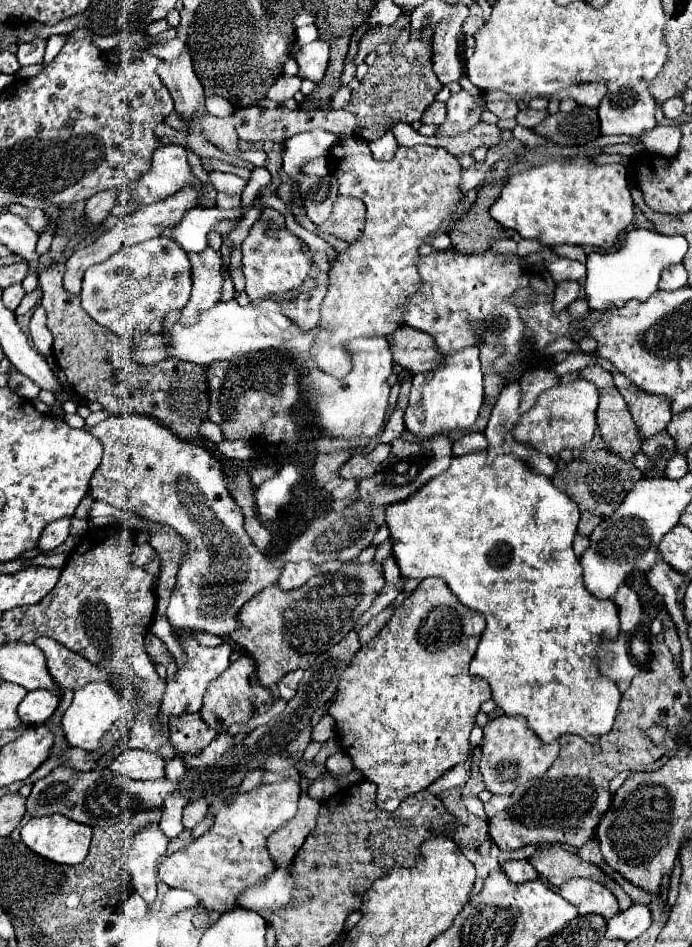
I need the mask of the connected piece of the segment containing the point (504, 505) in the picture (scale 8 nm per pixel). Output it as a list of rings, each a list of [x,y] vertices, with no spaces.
[[[475,451],[469,455],[461,455],[461,457],[453,457],[451,467],[437,475],[435,479],[427,481],[421,489],[417,489],[415,493],[411,493],[405,501],[387,505],[385,509],[385,525],[389,529],[391,535],[391,543],[393,543],[393,559],[399,565],[401,577],[403,579],[417,579],[423,581],[427,577],[441,577],[447,587],[459,597],[459,601],[463,605],[467,605],[469,609],[479,611],[485,621],[487,627],[481,635],[477,653],[469,665],[469,673],[471,675],[479,675],[483,679],[489,681],[491,691],[493,691],[493,701],[505,711],[505,715],[523,715],[529,721],[529,727],[535,731],[535,735],[543,741],[543,743],[551,743],[555,739],[559,739],[565,733],[573,733],[573,735],[581,735],[581,737],[601,737],[605,733],[611,731],[615,715],[617,715],[617,707],[621,701],[621,691],[617,689],[617,685],[599,673],[599,669],[593,665],[595,663],[595,653],[593,647],[597,643],[597,639],[601,641],[615,641],[619,635],[619,619],[617,619],[617,607],[613,601],[601,601],[597,597],[593,597],[587,587],[583,585],[583,569],[579,559],[573,553],[573,537],[577,533],[577,523],[579,523],[579,509],[577,505],[573,505],[573,501],[569,501],[569,497],[565,497],[565,493],[561,493],[549,477],[545,475],[537,475],[533,473],[523,461],[515,459],[513,455],[499,455],[493,463],[485,461],[485,451]]]

